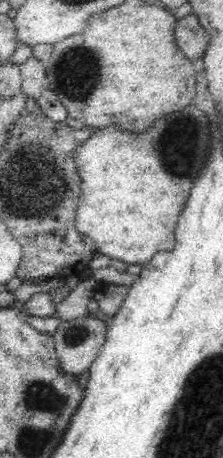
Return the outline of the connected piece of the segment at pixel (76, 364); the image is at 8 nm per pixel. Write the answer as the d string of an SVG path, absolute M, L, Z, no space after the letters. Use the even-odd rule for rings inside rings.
M103 316L64 321L52 337L59 370L64 375L82 376L89 372L104 346L108 319Z

